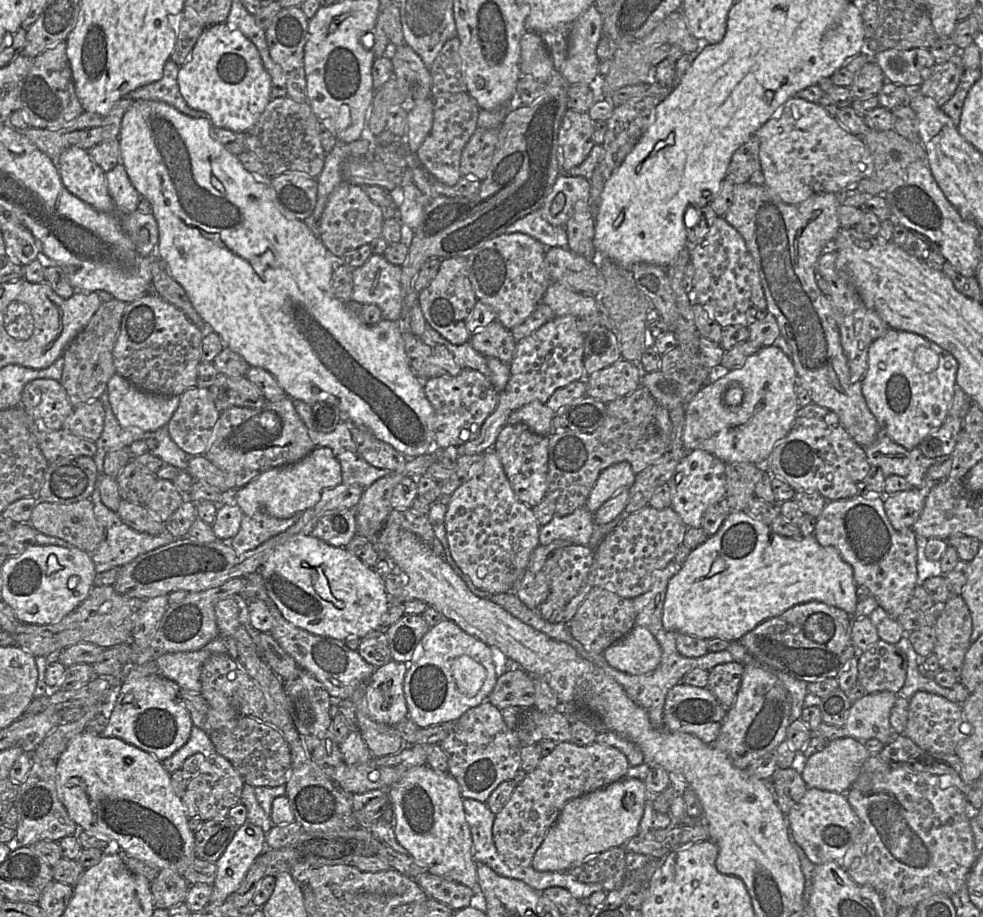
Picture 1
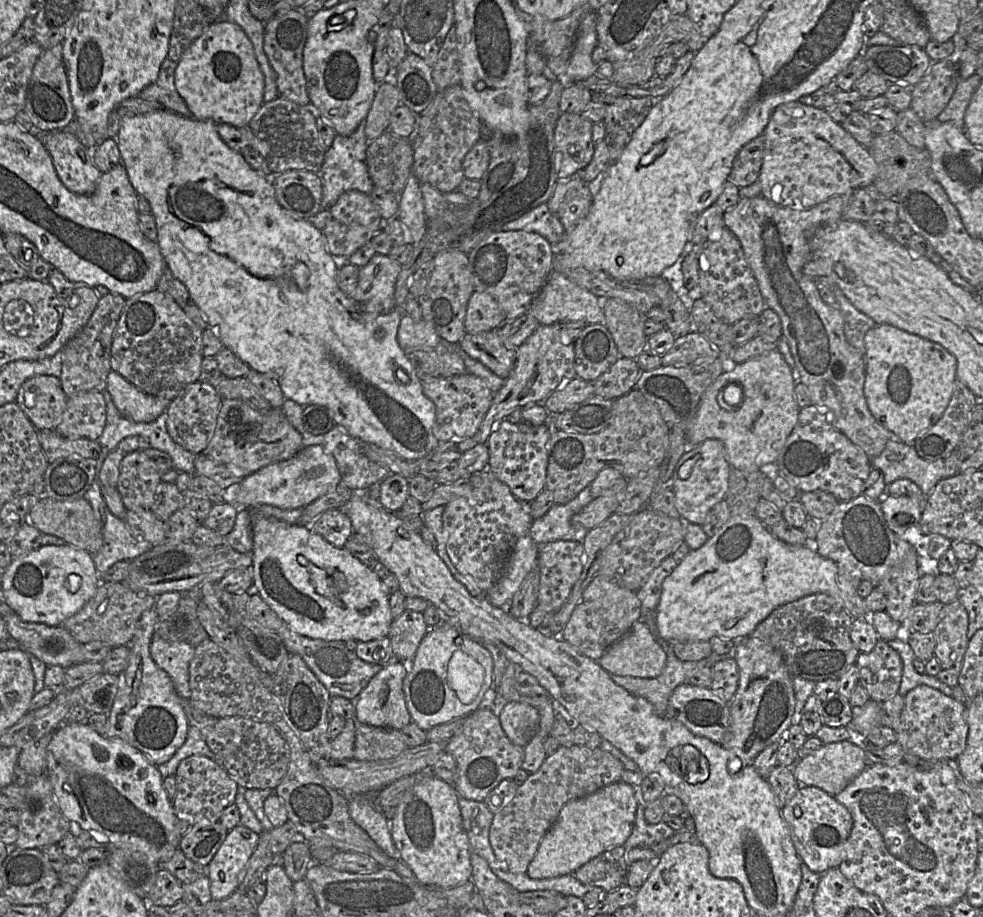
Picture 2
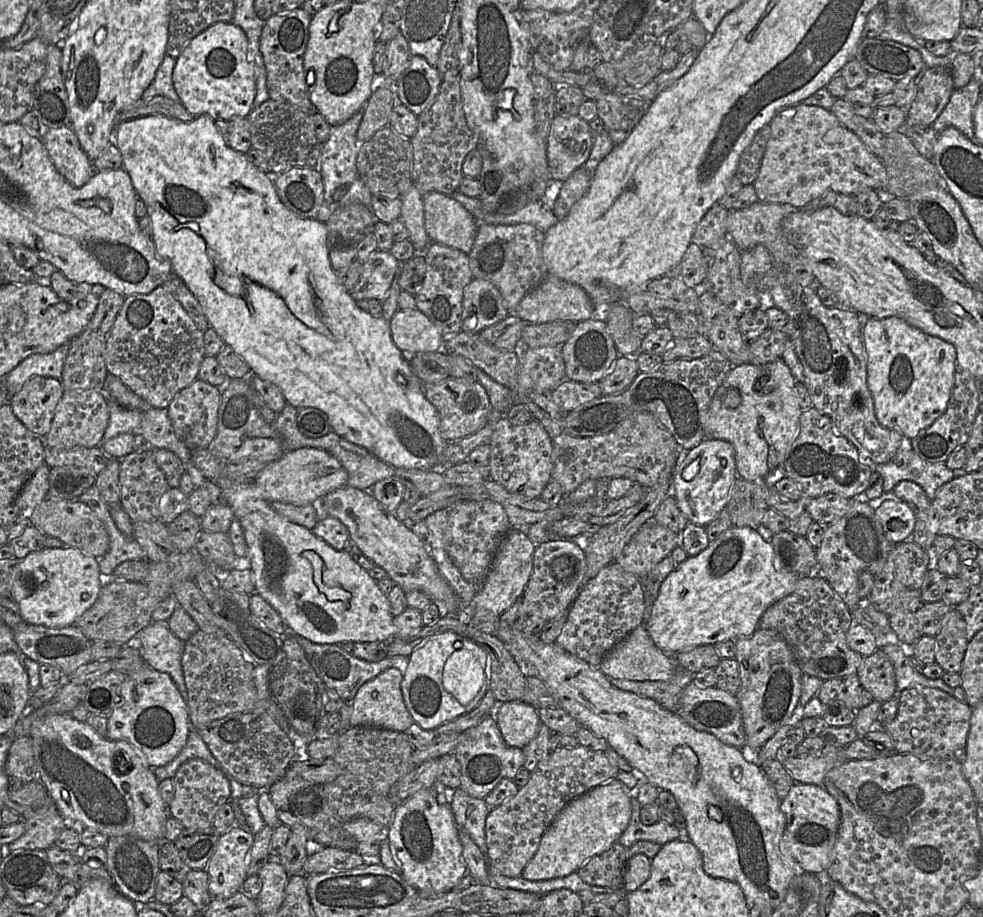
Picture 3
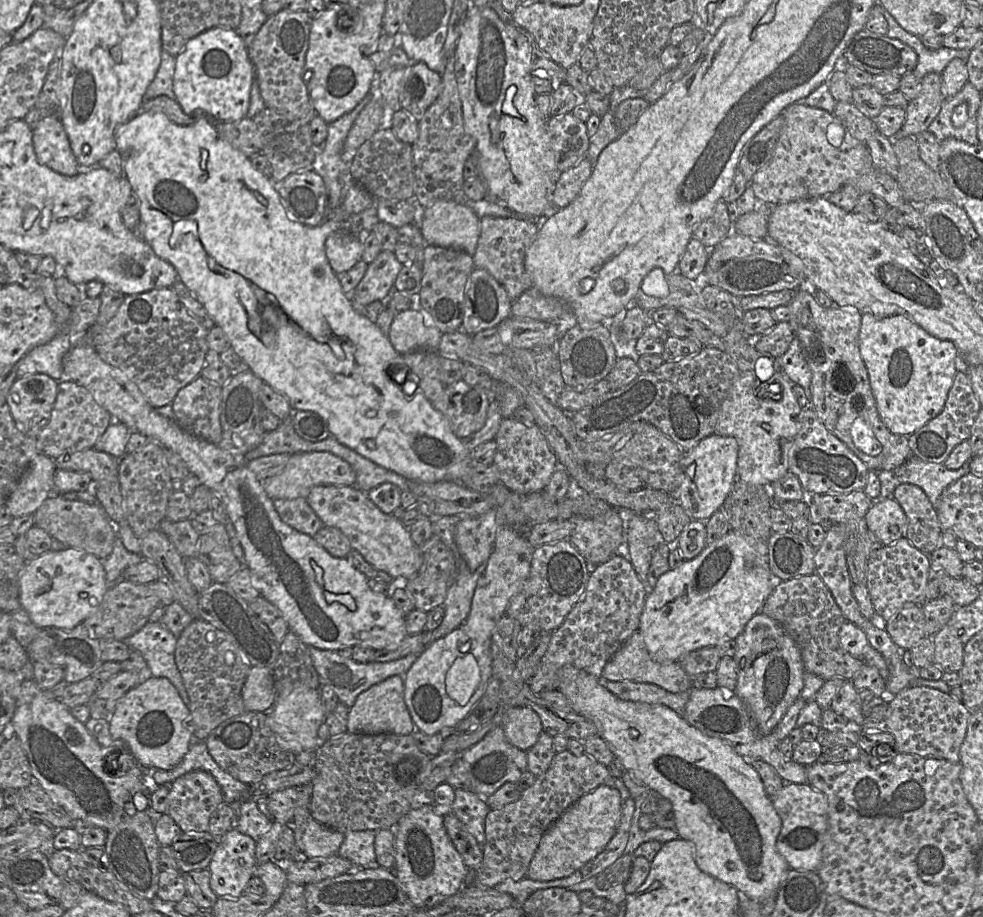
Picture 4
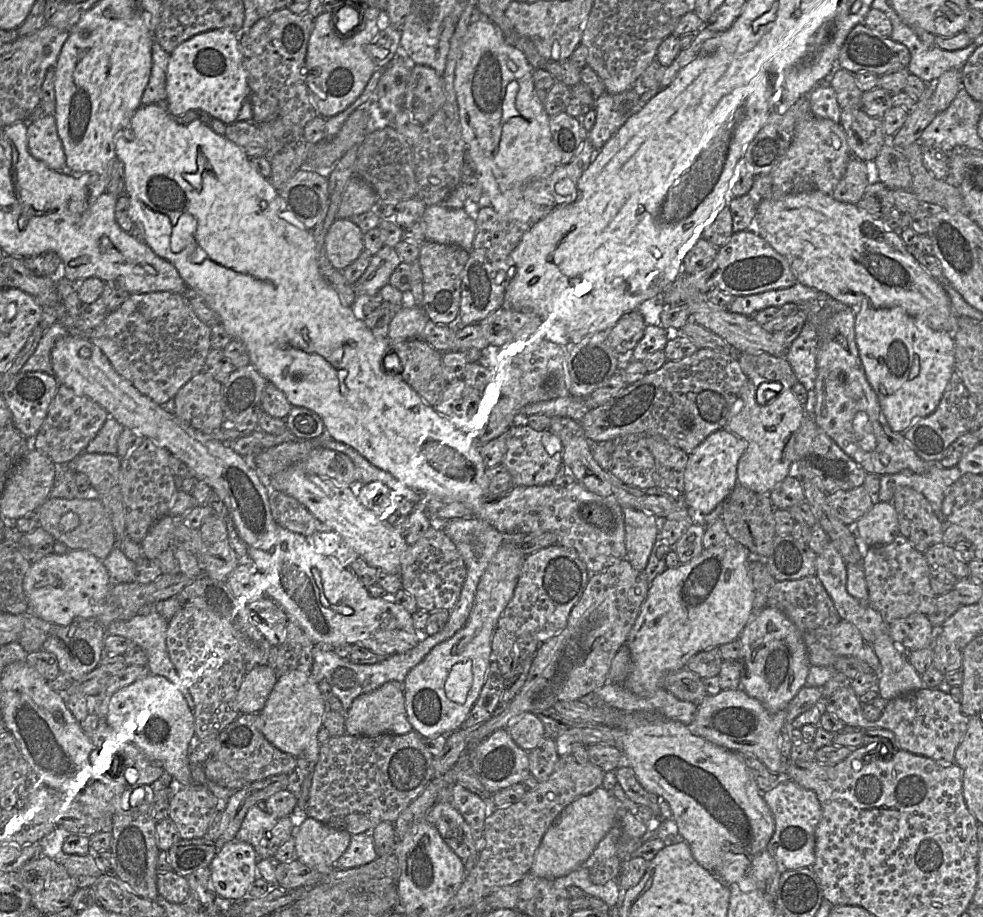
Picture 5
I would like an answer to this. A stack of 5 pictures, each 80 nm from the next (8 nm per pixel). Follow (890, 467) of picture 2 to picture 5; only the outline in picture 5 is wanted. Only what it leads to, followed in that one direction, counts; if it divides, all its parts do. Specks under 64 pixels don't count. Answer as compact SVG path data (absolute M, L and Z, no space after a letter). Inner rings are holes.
M930 464L926 472L917 474L911 470L903 470L895 474L880 476L880 490L876 496L878 502L892 502L896 490L910 487L922 493L929 501L939 521L946 526L942 511L946 490L953 485L962 473L957 467L943 468L940 464Z

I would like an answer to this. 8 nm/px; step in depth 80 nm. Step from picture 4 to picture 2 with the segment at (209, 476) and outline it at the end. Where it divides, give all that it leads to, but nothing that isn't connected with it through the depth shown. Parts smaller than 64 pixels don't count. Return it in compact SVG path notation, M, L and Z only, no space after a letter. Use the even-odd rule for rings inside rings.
M254 516L252 532L253 589L293 631L312 639L341 642L366 642L388 636L393 619L382 580L348 550L333 546L309 526L288 524L273 517Z

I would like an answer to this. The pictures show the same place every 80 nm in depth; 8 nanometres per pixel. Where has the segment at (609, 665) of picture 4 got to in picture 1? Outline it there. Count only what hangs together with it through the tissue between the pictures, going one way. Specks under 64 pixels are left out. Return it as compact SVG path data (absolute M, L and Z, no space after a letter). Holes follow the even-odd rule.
M635 626L624 637L610 645L603 655L612 668L631 675L641 675L658 666L662 650L648 629Z

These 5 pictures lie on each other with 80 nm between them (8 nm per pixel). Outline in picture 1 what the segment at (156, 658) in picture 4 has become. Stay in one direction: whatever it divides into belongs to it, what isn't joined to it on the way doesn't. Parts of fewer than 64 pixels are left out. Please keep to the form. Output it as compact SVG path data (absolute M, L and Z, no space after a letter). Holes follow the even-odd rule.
M201 649L193 652L167 653L156 659L160 674L179 688L200 693L203 664L212 654Z

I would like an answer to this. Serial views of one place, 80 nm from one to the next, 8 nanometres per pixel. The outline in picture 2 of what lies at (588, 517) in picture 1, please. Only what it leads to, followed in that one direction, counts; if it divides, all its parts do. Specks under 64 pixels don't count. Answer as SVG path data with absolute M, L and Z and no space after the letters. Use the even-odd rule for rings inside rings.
M588 486L568 503L554 504L544 516L533 520L528 536L537 545L559 540L582 543L588 530L582 526L574 526L571 519L593 499L590 486Z

